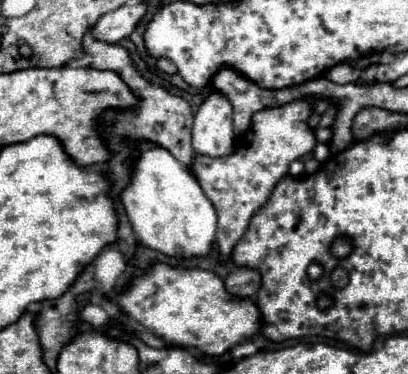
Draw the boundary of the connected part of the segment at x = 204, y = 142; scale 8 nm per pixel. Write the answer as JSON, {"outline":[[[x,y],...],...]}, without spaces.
{"outline":[[[211,91],[195,113],[193,149],[199,155],[221,157],[234,147],[233,107],[225,93]]]}

